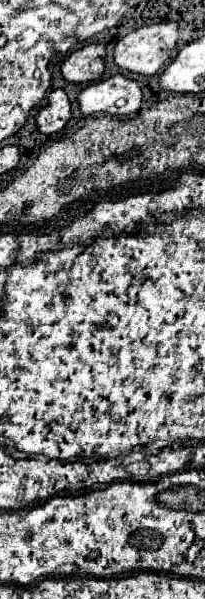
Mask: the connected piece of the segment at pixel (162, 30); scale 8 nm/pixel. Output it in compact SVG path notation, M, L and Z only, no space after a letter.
M159 22L129 32L115 46L115 64L123 70L153 76L173 54L177 46L179 24Z

